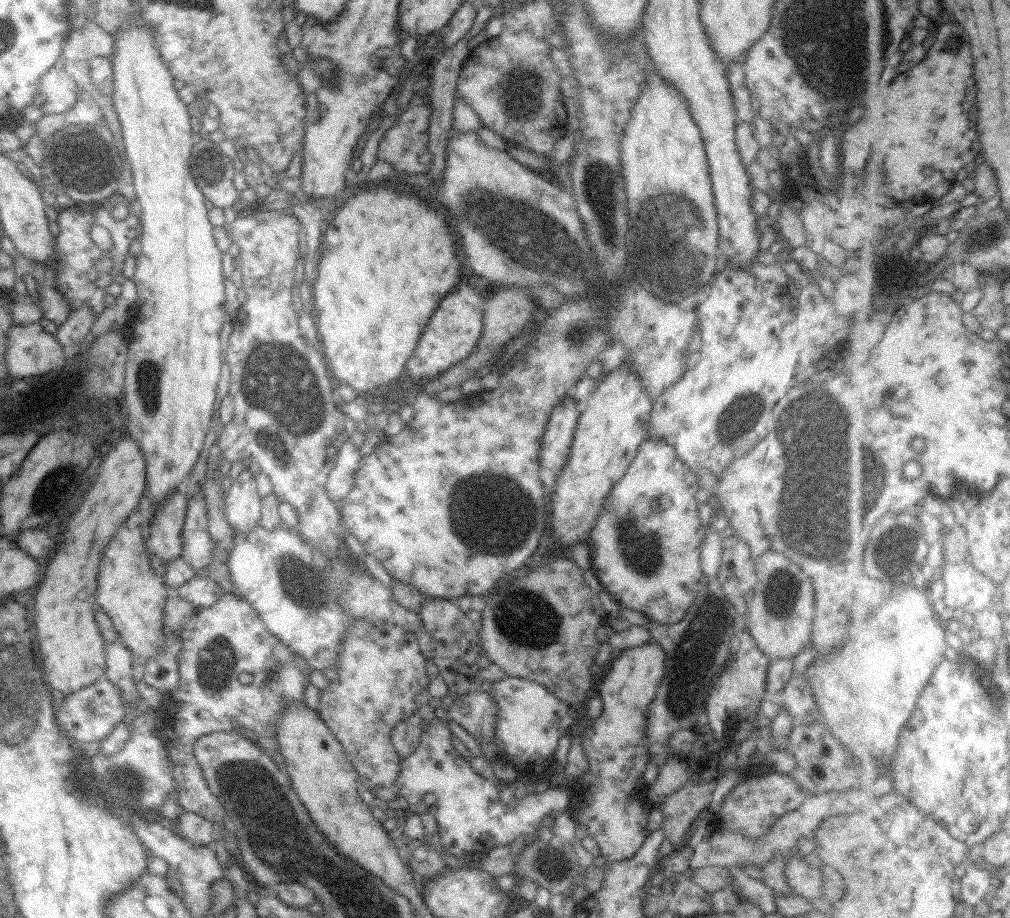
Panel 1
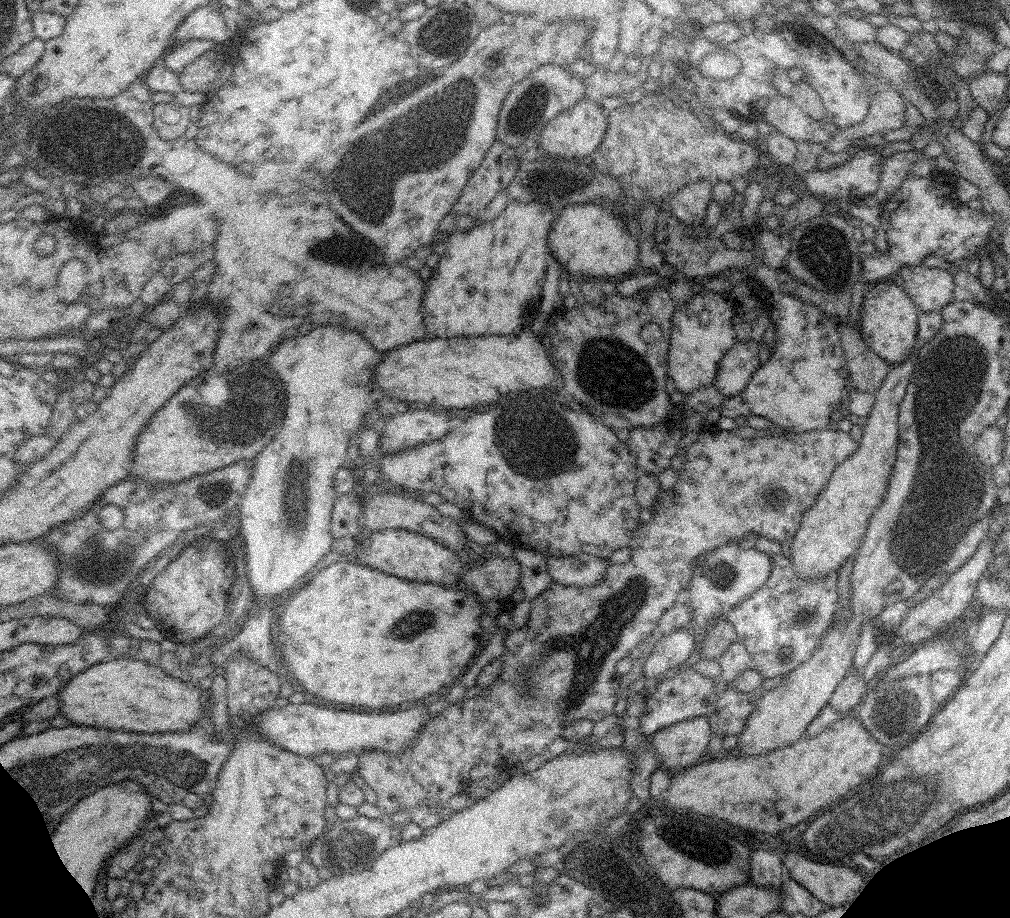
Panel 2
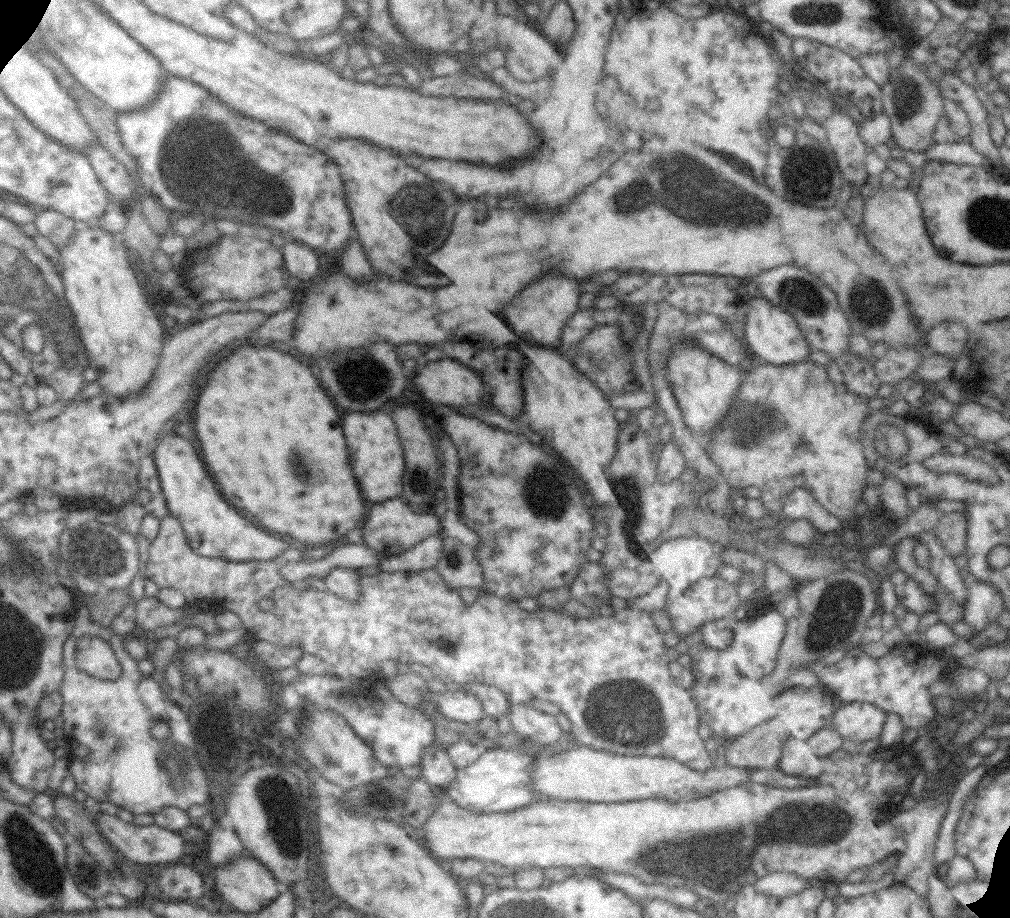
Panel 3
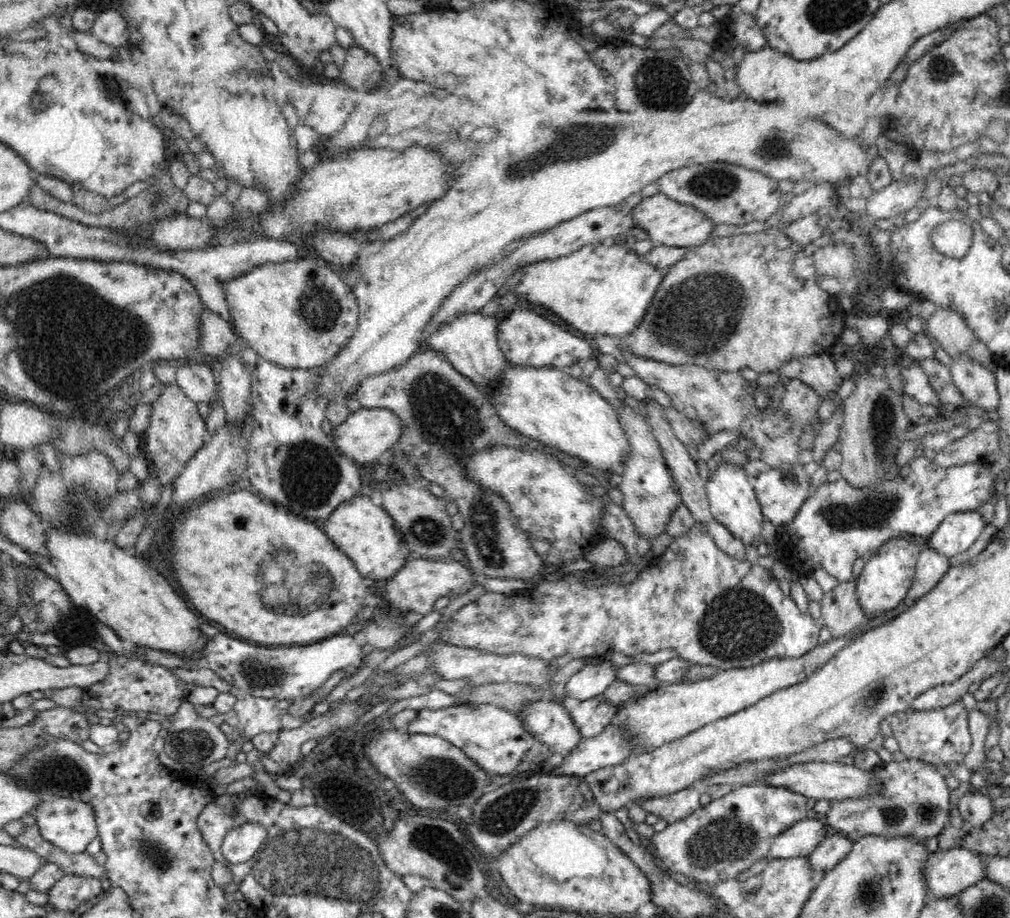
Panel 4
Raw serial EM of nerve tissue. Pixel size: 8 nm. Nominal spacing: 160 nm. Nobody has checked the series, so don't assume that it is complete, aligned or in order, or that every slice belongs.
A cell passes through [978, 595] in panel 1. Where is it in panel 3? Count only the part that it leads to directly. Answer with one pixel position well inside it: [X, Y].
[844, 132]

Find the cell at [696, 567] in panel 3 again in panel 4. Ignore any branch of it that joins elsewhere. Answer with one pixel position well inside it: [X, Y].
[734, 504]

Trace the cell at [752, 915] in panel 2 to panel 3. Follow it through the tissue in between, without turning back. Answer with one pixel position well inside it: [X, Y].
[246, 883]

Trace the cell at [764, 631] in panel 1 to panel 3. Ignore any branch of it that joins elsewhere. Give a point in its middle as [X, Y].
[808, 299]

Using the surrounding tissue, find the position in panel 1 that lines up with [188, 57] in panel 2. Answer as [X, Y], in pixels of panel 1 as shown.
[1008, 325]

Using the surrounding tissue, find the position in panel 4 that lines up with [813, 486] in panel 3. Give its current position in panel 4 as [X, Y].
[791, 339]

